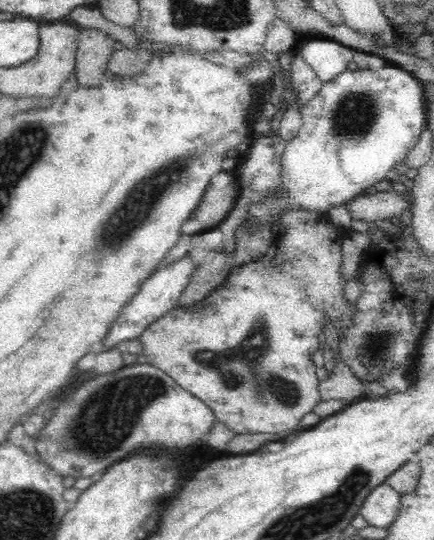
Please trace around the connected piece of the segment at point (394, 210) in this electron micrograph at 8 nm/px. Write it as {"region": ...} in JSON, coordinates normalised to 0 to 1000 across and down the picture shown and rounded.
{"region":[[[899,352],[864,359],[834,357],[811,370],[797,370],[793,380],[809,402],[829,409],[885,409],[903,402],[922,402],[926,391],[940,383],[933,359],[917,359]]]}

